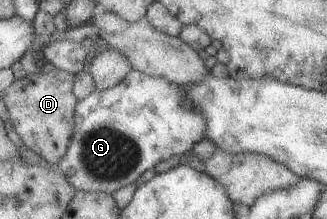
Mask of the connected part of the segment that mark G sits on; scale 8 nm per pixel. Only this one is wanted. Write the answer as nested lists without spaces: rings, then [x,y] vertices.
[[[131,69],[114,87],[91,91],[89,95],[76,101],[73,107],[71,140],[57,169],[76,190],[110,194],[135,182],[143,171],[151,169],[159,161],[190,151],[195,143],[204,138],[203,131],[205,119],[199,111],[191,109],[191,103],[187,101],[187,97],[183,97],[181,86]]]

